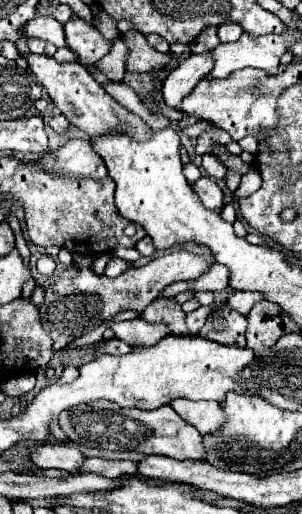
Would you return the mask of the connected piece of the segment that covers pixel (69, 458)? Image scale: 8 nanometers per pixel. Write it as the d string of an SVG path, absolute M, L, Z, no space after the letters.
M66 444L34 446L30 458L38 468L56 468L68 474L78 474L82 462L86 460L80 450L66 446Z

